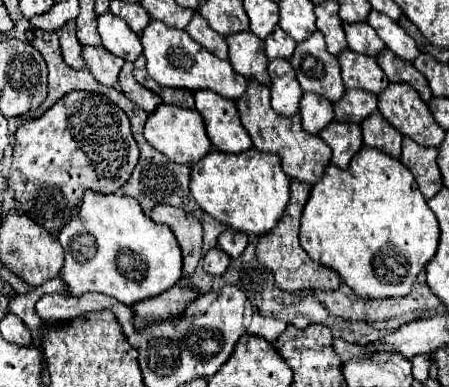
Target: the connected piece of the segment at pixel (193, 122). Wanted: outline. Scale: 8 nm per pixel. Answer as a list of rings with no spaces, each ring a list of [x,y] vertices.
[[[161,104],[153,114],[149,114],[145,122],[145,138],[147,142],[165,154],[171,162],[177,164],[195,164],[199,162],[205,154],[211,152],[211,142],[205,132],[205,122],[197,110],[189,108],[177,108],[171,104]]]

